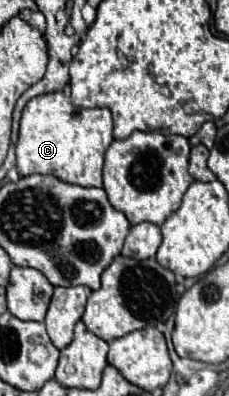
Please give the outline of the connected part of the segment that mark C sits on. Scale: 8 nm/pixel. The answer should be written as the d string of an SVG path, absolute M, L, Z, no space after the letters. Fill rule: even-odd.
M66 85L62 91L38 95L28 101L28 105L22 111L20 119L20 137L16 145L16 157L18 157L18 171L20 175L54 175L66 183L74 183L80 187L102 187L102 163L104 153L114 141L113 119L108 109L84 109L76 107L71 102L71 88Z

